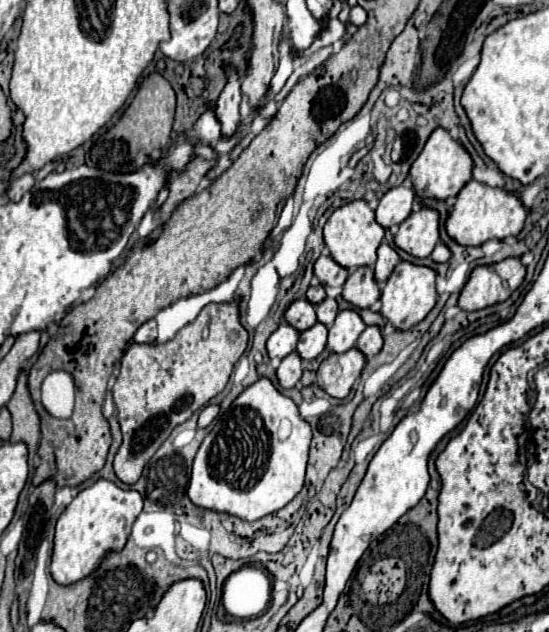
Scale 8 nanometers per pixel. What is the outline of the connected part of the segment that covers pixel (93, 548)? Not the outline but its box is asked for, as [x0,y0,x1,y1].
[51,479,141,585]

